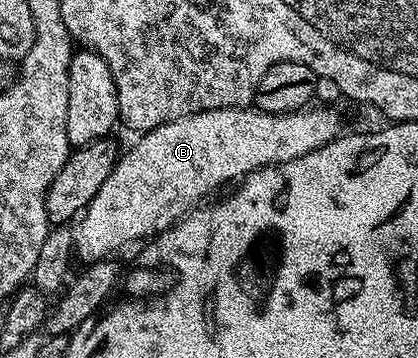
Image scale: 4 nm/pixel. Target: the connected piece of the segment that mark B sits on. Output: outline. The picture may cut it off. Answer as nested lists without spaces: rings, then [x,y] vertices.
[[[250,106],[217,108],[176,118],[156,126],[150,132],[141,133],[135,139],[138,141],[127,152],[125,149],[119,155],[112,174],[108,174],[104,186],[100,186],[96,198],[92,198],[92,202],[77,221],[74,228],[77,259],[82,259],[81,263],[87,265],[113,257],[118,254],[114,252],[136,243],[137,240],[145,241],[174,227],[187,212],[213,197],[217,188],[225,189],[249,176],[251,172],[259,172],[273,164],[284,164],[332,142],[343,131],[342,120],[333,111],[335,109],[330,106],[307,106],[301,112],[285,112],[273,116],[270,112],[260,112]]]

